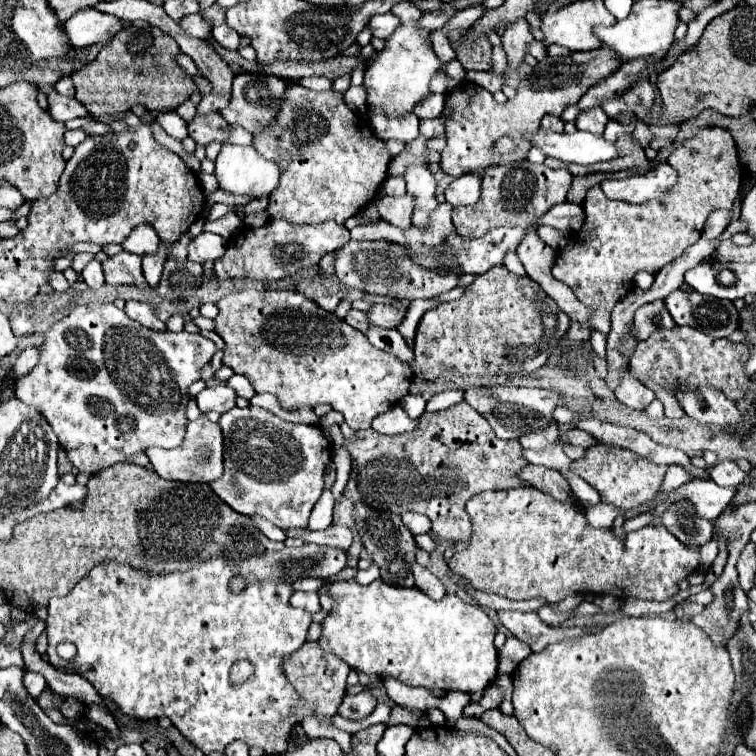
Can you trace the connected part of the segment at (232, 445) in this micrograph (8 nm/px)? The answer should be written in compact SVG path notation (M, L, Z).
M256 406L232 408L220 416L218 424L224 434L224 474L210 484L212 490L238 514L264 516L284 532L290 528L308 528L312 506L324 488L324 468L330 462L330 442L322 436L320 428L284 422L276 414Z

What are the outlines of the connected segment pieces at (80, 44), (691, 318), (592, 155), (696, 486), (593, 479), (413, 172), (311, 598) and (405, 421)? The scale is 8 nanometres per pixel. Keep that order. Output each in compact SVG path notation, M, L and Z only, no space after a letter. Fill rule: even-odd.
M96 8L78 10L70 20L64 22L64 32L70 40L70 46L76 50L92 44L106 44L120 30L122 24L116 16L98 12Z
M678 288L664 298L664 304L678 326L692 326L712 338L726 338L738 328L738 310L730 300Z
M538 130L532 136L532 144L540 146L546 156L558 158L564 164L592 166L596 162L608 162L620 156L620 148L616 146L616 142L608 142L604 140L604 136L596 136L582 130L576 130L574 134Z
M710 478L708 480L690 480L684 486L676 488L672 492L674 500L680 498L688 498L694 506L698 516L714 522L732 502L732 498L736 496L736 488L722 488L718 484L714 484Z
M594 444L582 460L572 462L572 472L584 478L592 488L596 488L602 502L612 504L616 508L624 508L624 510L638 508L640 504L652 500L662 488L666 470L668 470L666 464L654 464L646 458L636 456L630 450L622 450L614 446L610 448L606 444Z
M410 166L404 172L404 178L406 178L408 194L418 198L416 200L416 210L414 210L414 216L412 216L412 224L414 226L424 226L428 222L430 212L438 204L436 198L434 198L436 180L426 166Z
M294 592L294 596L290 598L290 604L296 608L304 608L308 612L320 612L320 600L316 592Z
M398 404L390 412L384 412L382 416L376 416L372 420L372 428L382 434L402 434L414 430L416 426L418 420L412 420Z

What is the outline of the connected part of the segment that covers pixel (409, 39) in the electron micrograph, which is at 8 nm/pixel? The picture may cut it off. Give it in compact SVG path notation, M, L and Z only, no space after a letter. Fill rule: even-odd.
M420 22L400 24L394 34L386 40L384 50L378 52L364 72L364 86L368 92L370 108L380 108L388 116L402 116L412 112L414 104L430 94L428 82L438 72L440 64L432 50L432 36L420 32Z

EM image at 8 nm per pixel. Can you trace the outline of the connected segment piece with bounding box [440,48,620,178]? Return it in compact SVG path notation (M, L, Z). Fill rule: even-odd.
M604 48L576 52L562 58L546 56L536 64L534 76L522 78L520 86L516 88L516 96L506 100L504 104L496 102L488 90L476 84L462 84L462 88L450 92L446 98L446 104L454 106L454 114L446 120L448 144L442 150L440 168L456 178L462 174L476 174L482 178L486 168L494 164L526 160L530 150L530 136L540 128L540 120L546 114L562 116L566 106L576 104L590 86L608 78L618 66L618 60L614 60L614 56L610 56L610 52L606 52ZM504 136L512 138L512 142L516 144L514 152L494 154L494 144Z

